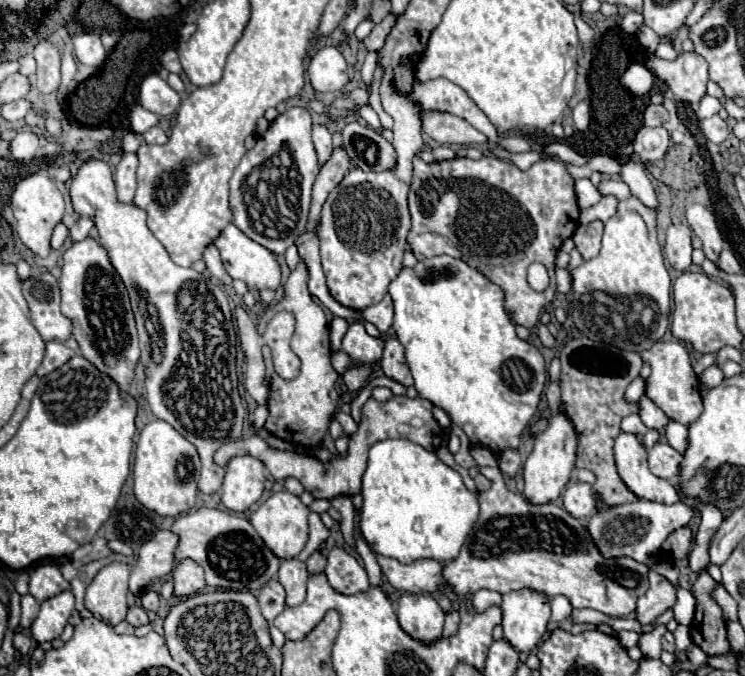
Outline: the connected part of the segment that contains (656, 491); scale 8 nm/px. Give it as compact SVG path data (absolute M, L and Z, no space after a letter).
M621 433L615 439L615 465L621 481L639 499L665 505L677 503L679 491L665 479L655 477L647 467L647 451L633 433Z

